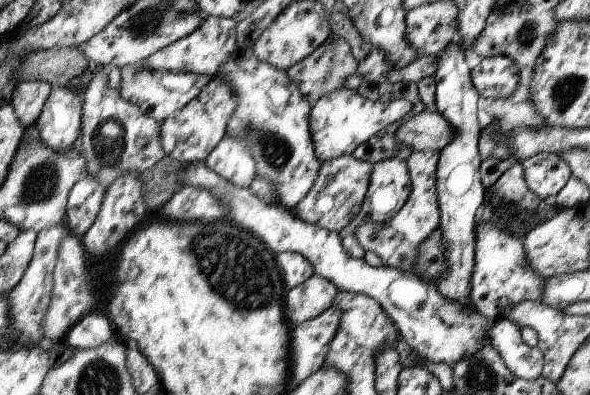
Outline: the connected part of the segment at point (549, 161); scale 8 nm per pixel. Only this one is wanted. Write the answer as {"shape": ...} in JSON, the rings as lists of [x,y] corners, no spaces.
{"shape":[[[552,152],[524,159],[521,165],[528,190],[547,201],[553,201],[572,177],[570,166]]]}

